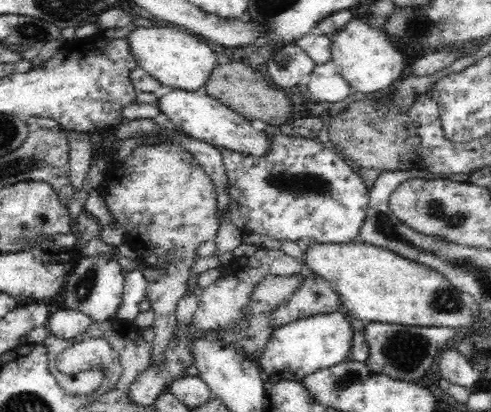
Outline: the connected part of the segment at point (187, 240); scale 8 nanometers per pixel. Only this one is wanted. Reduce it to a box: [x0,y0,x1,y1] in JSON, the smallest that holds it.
[98,143,221,364]

